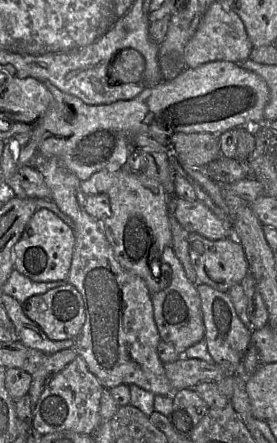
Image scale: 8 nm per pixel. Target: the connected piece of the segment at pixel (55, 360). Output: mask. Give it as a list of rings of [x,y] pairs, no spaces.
[[[76,345],[45,355],[40,367],[30,374],[32,379],[28,394],[31,398],[32,411],[48,383],[78,355]]]

